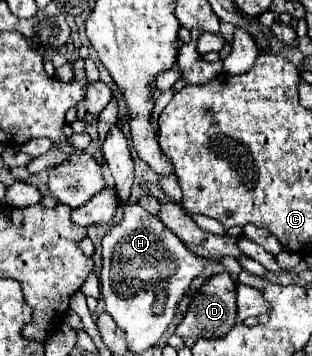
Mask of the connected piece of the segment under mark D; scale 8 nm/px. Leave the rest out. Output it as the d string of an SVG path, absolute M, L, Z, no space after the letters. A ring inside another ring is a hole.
M223 272L213 276L191 300L189 310L181 324L177 326L175 334L181 338L219 338L229 332L231 326L235 326L235 280Z

